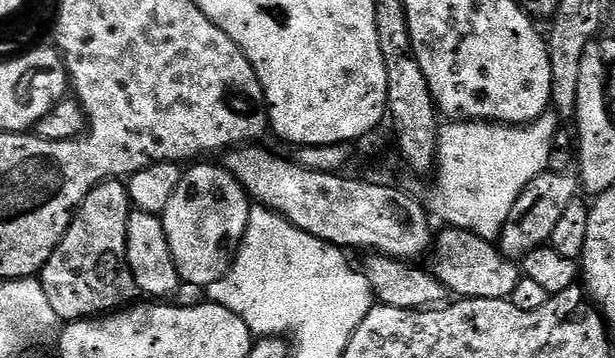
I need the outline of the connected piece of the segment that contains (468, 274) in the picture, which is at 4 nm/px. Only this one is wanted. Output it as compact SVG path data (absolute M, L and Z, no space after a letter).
M445 228L441 235L436 235L435 241L431 246L433 254L432 273L436 275L438 281L445 285L446 291L457 298L482 298L491 300L492 298L507 298L511 292L515 292L515 284L523 277L518 263L514 259L506 258L500 249L492 241L483 239L480 235L467 230Z

